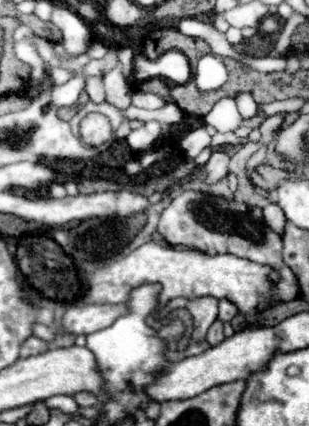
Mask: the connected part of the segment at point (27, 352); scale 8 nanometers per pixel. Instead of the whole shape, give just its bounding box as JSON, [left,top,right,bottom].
[20,337,48,359]

